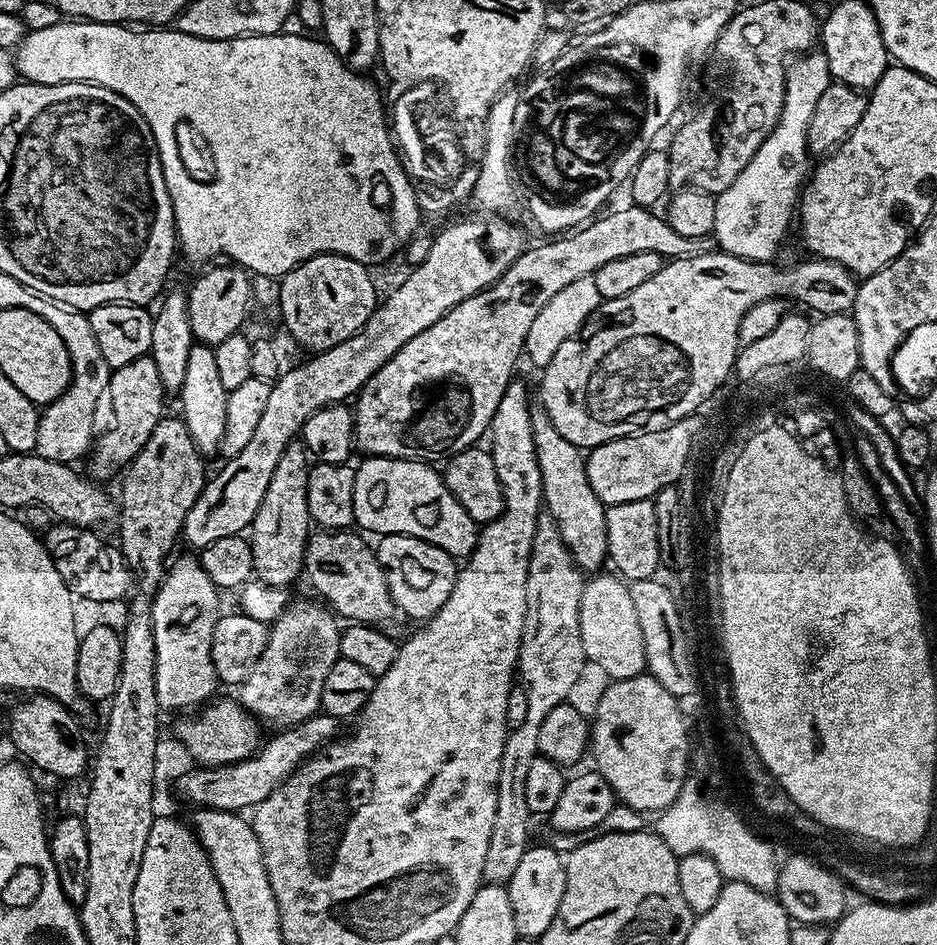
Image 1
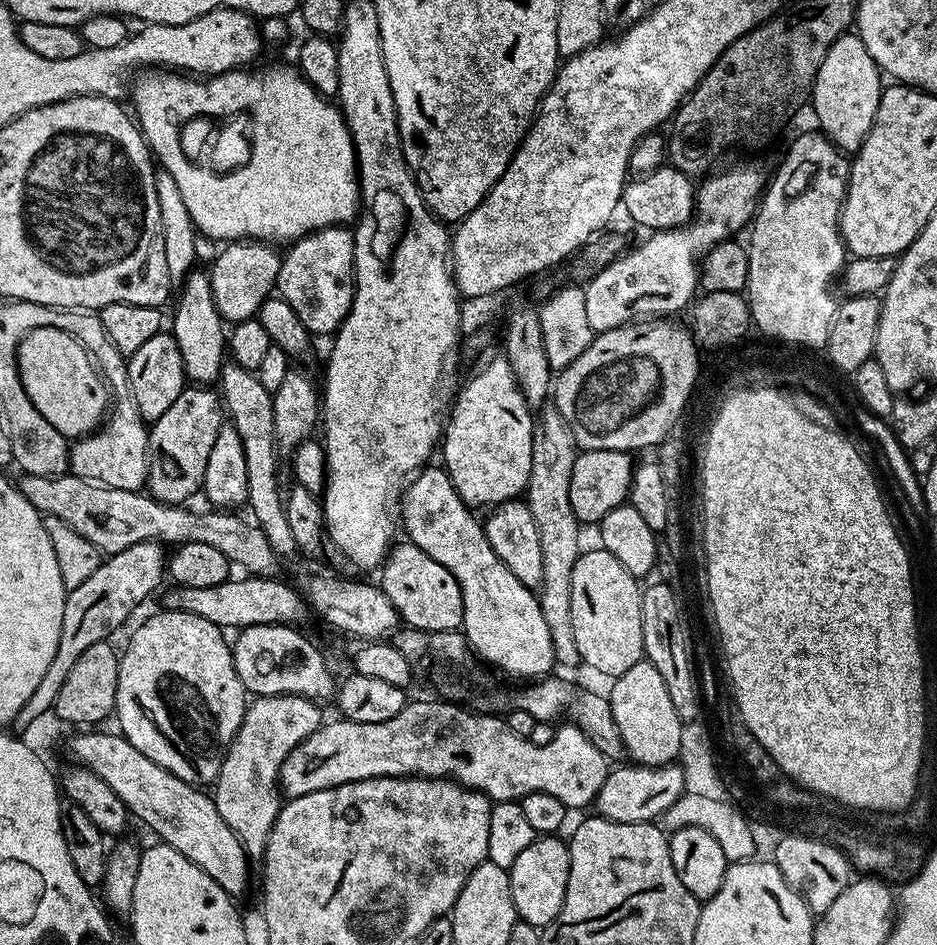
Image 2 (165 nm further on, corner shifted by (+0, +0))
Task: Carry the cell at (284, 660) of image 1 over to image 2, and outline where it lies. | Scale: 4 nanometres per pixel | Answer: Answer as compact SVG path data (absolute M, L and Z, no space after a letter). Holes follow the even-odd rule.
M257 696L244 709L238 734L228 747L228 753L214 781L214 799L222 822L234 830L238 842L250 858L263 857L270 830L280 813L282 789L279 785L282 762L322 723L321 705L304 696Z

